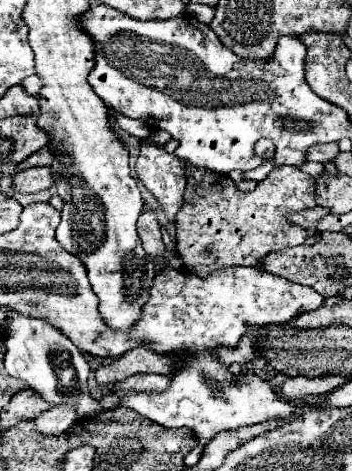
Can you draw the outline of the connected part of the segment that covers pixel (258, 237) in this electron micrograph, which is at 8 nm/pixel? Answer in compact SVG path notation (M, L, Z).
M186 164L186 202L182 210L176 214L176 252L182 256L184 266L196 276L210 276L214 270L228 266L258 266L264 256L272 250L280 250L286 246L302 244L308 238L308 232L296 224L290 224L286 214L302 212L306 208L314 208L314 178L310 174L300 172L294 166L278 166L274 168L266 180L258 182L252 192L238 192L232 178L224 174L210 174Z

